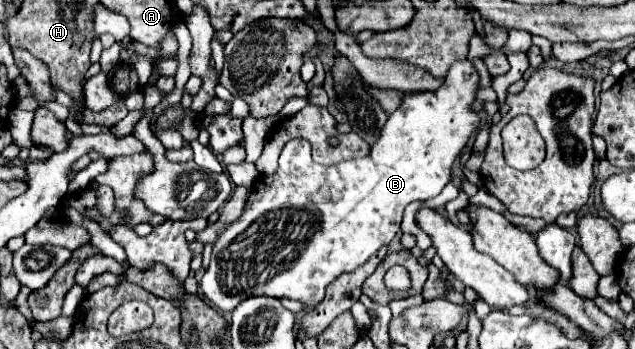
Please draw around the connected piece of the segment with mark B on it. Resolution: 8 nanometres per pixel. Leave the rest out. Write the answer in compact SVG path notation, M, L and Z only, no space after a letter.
M465 58L465 60L457 60L449 72L445 74L443 78L443 84L441 88L437 90L429 90L429 92L409 92L403 96L399 108L389 116L387 124L383 126L381 130L381 136L379 140L371 146L371 154L367 158L361 158L361 160L347 160L347 162L339 162L335 166L321 166L321 164L315 164L313 158L311 158L311 148L307 142L301 142L301 140L289 140L279 156L279 168L273 176L259 176L255 180L255 184L251 186L251 196L245 204L245 210L241 214L241 218L231 224L227 230L223 230L219 234L219 240L217 244L213 246L213 254L211 254L211 264L209 268L205 270L199 286L201 286L201 292L205 294L205 298L219 310L233 310L241 300L249 298L249 296L261 296L261 294L267 294L267 296L273 296L273 298L291 298L291 300L299 300L307 306L317 306L323 296L325 296L325 288L341 274L345 272L351 272L353 268L365 264L381 246L387 246L393 236L399 232L399 224L401 224L401 218L403 218L403 210L409 202L415 202L415 200L429 200L433 196L437 196L443 186L451 180L451 166L455 162L455 158L461 154L461 150L467 146L467 142L477 134L479 130L479 124L481 124L481 118L479 118L479 112L473 110L473 102L477 100L477 90L479 90L479 72L475 70L475 66Z

